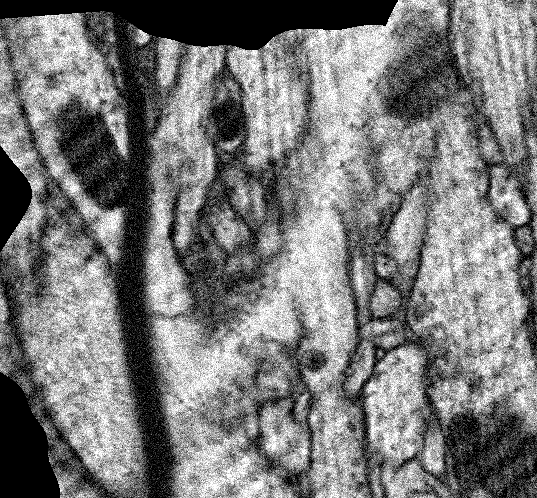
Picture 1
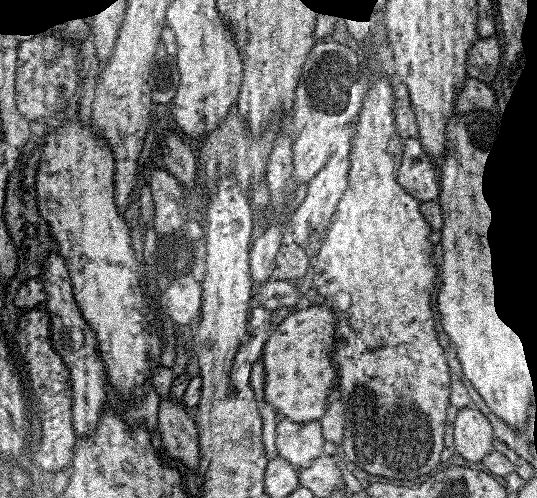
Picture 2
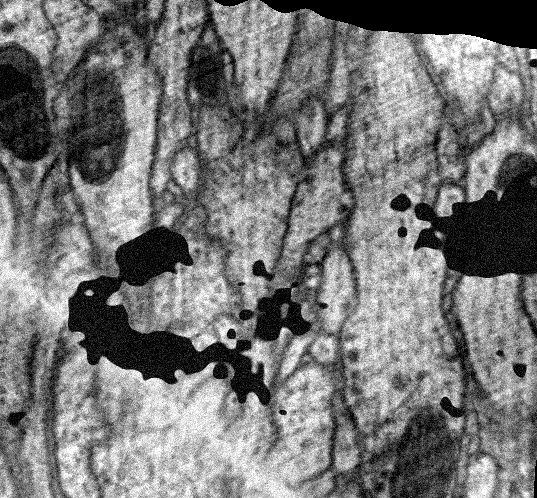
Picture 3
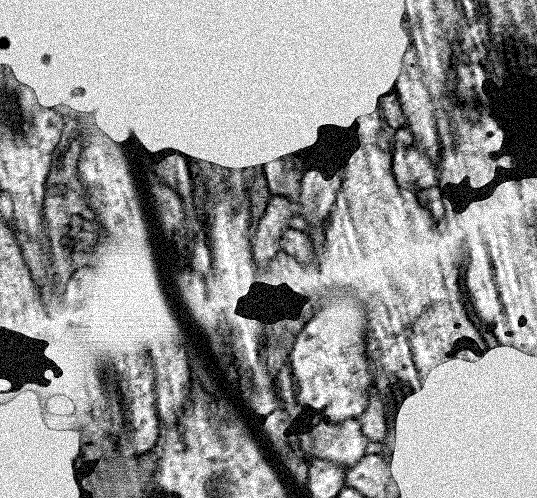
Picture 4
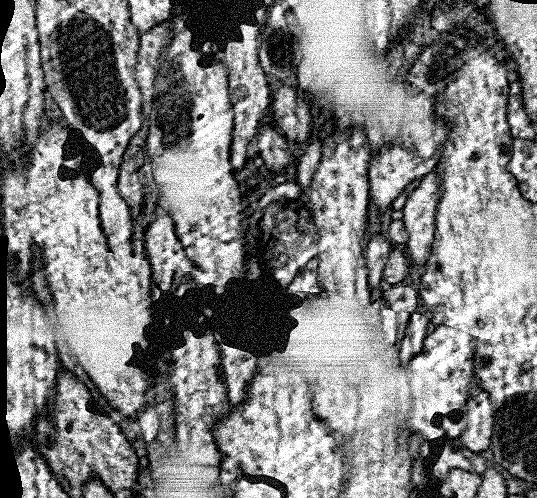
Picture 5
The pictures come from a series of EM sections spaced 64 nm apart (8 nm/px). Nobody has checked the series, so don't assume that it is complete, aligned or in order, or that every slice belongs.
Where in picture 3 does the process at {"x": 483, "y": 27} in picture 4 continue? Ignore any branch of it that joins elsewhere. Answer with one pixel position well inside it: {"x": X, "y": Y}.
{"x": 504, "y": 97}

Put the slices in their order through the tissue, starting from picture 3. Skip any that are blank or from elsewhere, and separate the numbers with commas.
3, 5, 1, 2, 4

